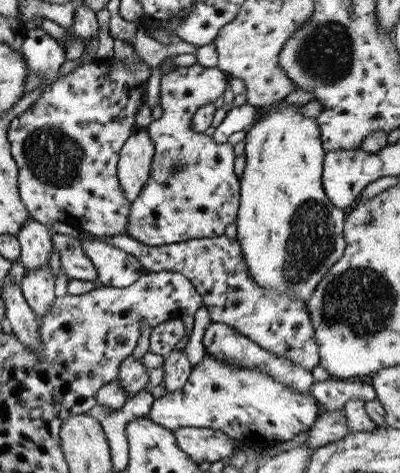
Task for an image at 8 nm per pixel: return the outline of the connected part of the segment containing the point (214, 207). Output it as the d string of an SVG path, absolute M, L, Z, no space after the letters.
M197 63L175 67L160 78L158 104L162 108L162 114L156 120L150 121L144 129L154 146L149 177L139 196L130 203L131 209L123 235L147 246L159 246L222 236L226 226L236 220L239 178L233 173L233 147L229 143L216 143L211 136L194 131L190 127L194 112L204 104L219 98L227 83L227 76L216 66L207 68Z

